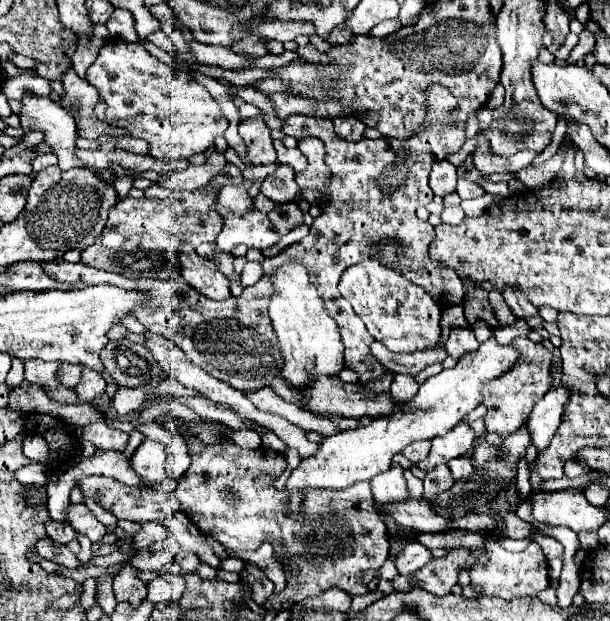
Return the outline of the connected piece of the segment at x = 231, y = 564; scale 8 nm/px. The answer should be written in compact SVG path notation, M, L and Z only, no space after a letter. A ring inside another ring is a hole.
M234 556L224 558L224 560L222 560L222 564L220 564L220 568L228 570L228 572L236 572L236 574L240 574L240 572L244 570L244 566L246 566L246 562L244 562L244 560L240 560L240 558L234 558Z

